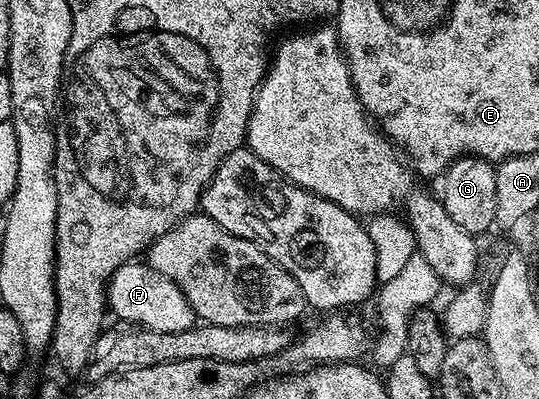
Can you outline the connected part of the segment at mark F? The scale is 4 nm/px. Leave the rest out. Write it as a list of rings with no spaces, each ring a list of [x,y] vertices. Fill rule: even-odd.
[[[135,259],[122,265],[112,274],[108,282],[108,309],[115,313],[118,321],[127,321],[130,325],[141,325],[143,329],[175,333],[185,329],[193,329],[196,318],[188,299],[184,299],[184,291],[176,287],[164,275],[160,275],[149,264]]]

